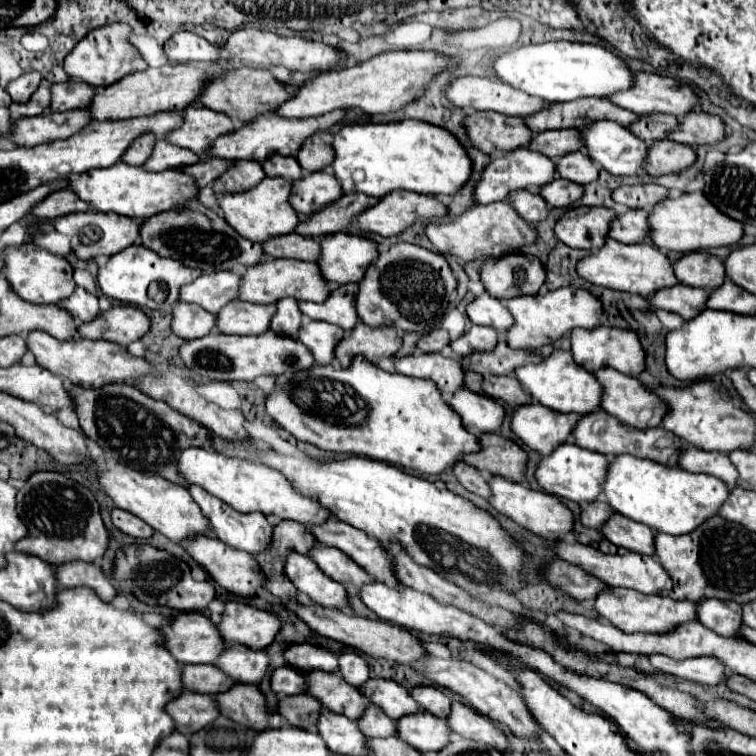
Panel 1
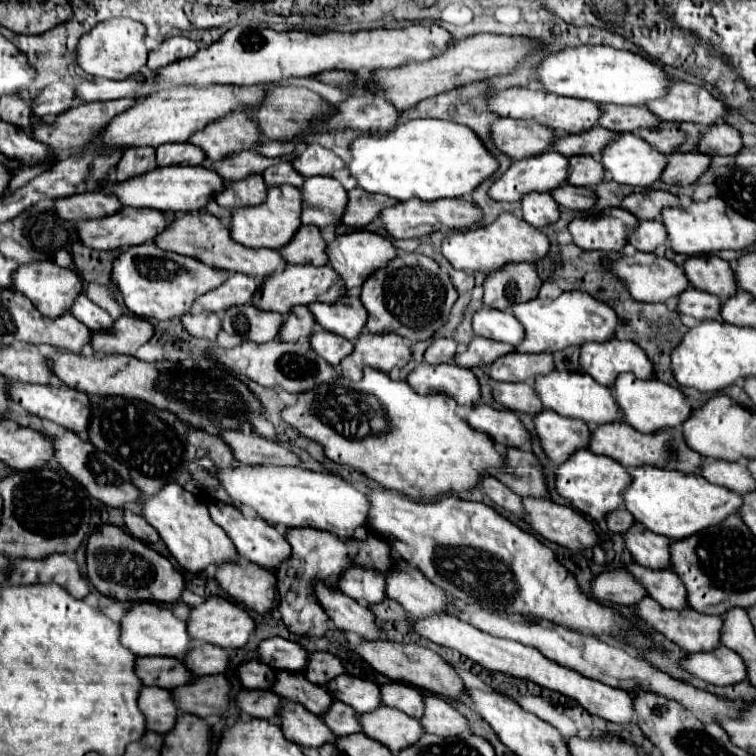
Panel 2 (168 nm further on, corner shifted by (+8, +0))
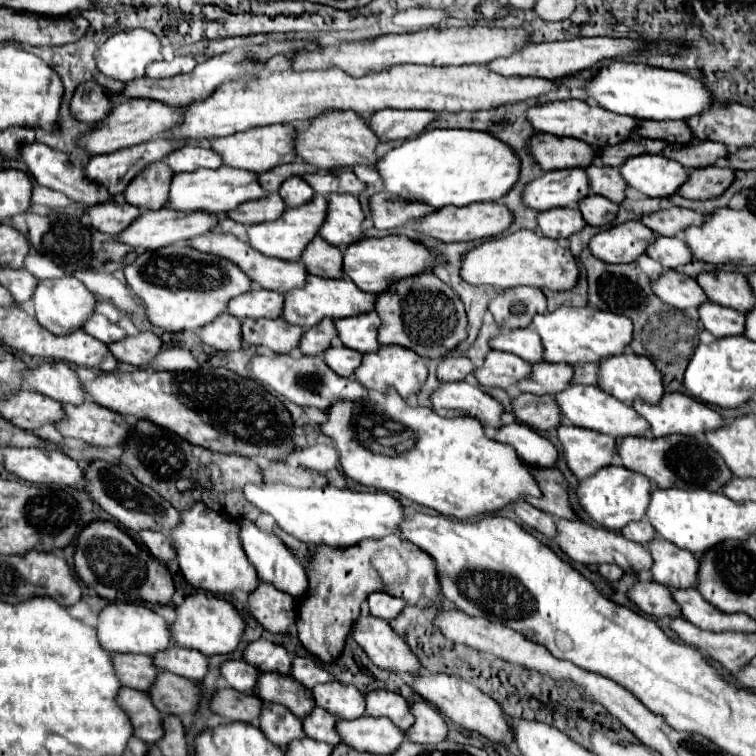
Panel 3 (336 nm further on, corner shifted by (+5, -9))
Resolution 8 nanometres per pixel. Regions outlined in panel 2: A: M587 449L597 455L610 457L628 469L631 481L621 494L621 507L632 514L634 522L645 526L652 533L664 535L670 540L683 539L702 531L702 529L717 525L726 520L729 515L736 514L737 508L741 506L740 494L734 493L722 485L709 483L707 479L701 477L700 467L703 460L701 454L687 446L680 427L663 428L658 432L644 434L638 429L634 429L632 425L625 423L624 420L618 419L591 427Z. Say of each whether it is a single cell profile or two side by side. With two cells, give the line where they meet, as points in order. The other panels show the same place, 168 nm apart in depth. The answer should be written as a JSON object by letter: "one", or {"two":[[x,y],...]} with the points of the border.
{"A":{"two":[[628,470],[639,464],[652,464],[660,468],[678,469],[685,473],[699,474]]}}

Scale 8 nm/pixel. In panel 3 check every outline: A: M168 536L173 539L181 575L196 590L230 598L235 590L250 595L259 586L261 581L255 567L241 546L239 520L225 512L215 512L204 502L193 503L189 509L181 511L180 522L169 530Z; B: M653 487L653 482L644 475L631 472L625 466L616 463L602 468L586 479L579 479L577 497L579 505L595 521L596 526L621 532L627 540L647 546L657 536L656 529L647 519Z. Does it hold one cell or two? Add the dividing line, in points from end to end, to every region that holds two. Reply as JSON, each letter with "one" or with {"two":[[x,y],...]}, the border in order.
{"A":"one","B":{"two":[[646,517],[629,522],[621,531]]}}

